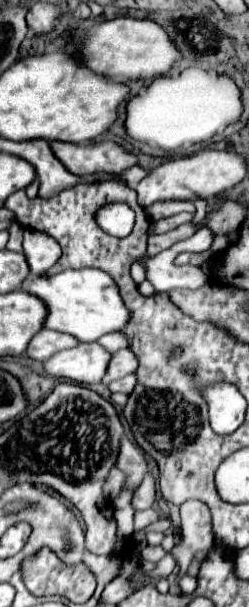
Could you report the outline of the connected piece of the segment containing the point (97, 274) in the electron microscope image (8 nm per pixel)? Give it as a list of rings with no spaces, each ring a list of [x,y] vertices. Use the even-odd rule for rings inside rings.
[[[86,268],[64,270],[54,276],[28,276],[22,282],[20,290],[34,294],[46,304],[48,314],[44,320],[44,328],[72,334],[80,342],[96,342],[100,336],[120,330],[130,318],[118,294],[118,286],[114,286],[114,280],[102,270]]]

